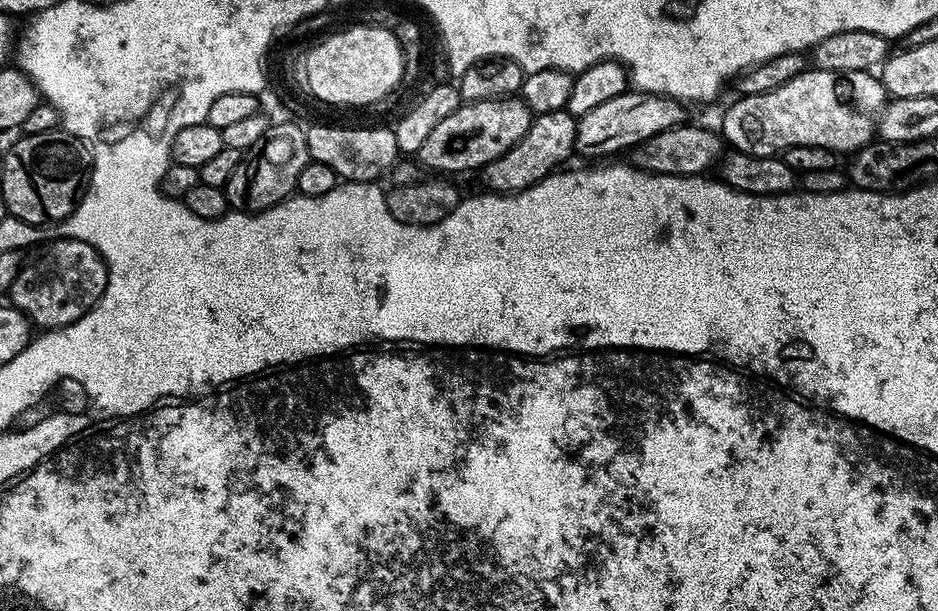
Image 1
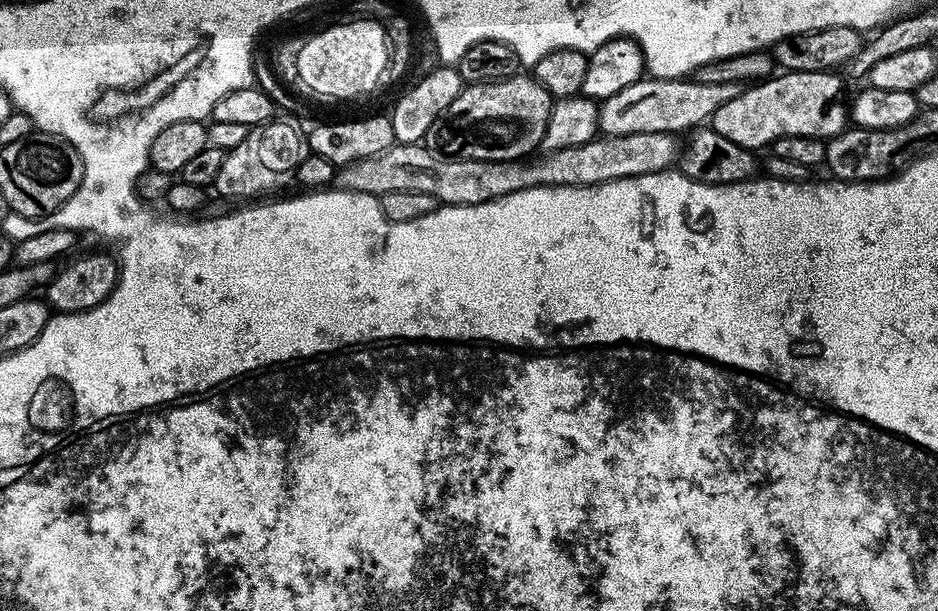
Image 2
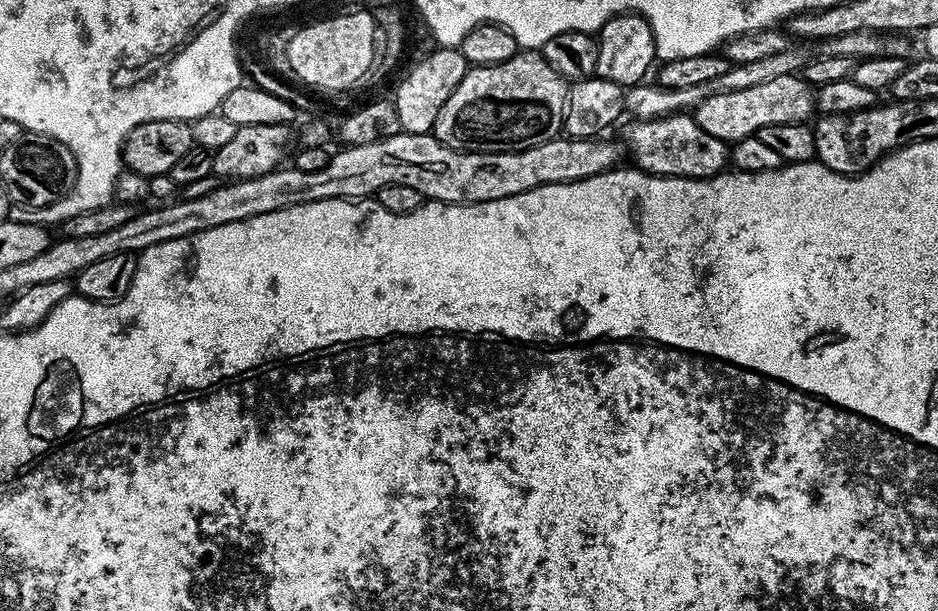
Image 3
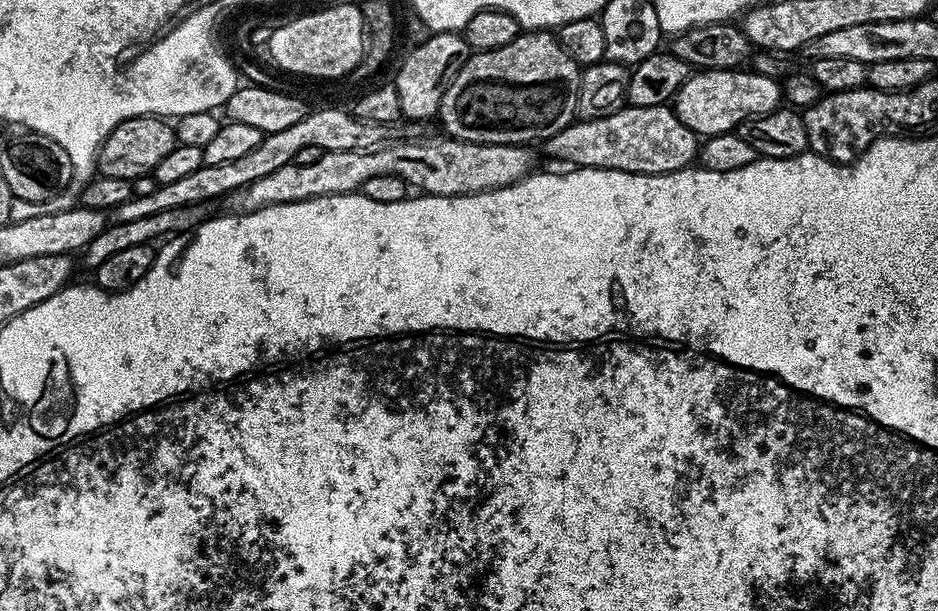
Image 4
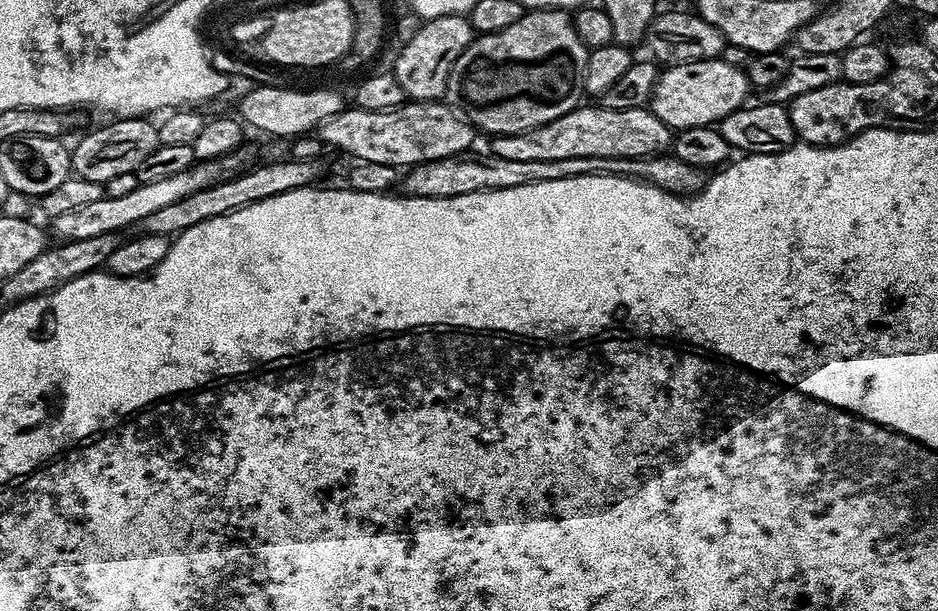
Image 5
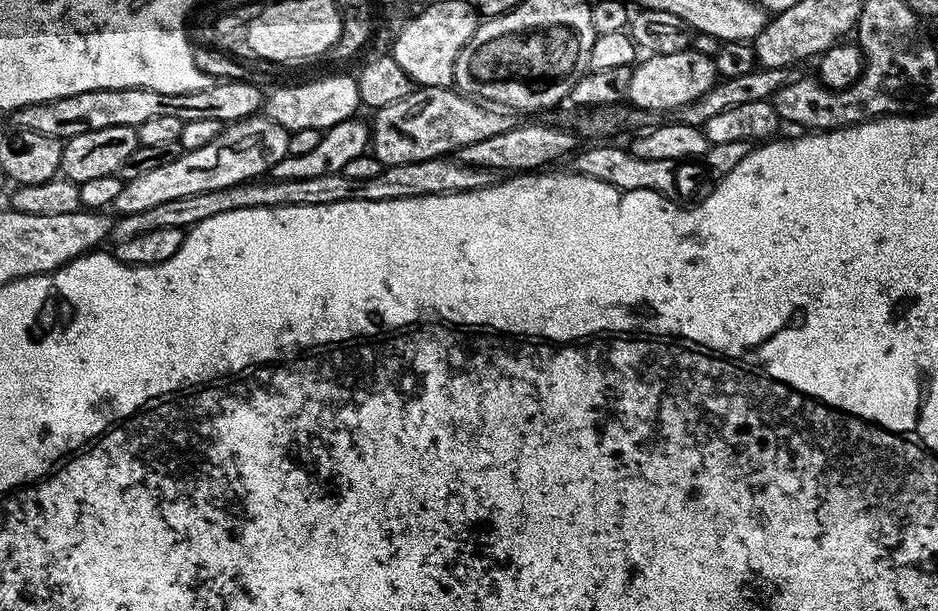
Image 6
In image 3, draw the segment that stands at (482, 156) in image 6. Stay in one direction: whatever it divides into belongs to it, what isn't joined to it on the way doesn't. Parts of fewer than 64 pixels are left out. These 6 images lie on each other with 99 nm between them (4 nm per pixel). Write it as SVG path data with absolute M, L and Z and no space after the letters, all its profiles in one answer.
M677 114L675 116L659 116L653 120L633 119L632 125L624 132L623 147L632 155L631 163L641 172L649 176L684 176L687 180L709 180L711 176L721 175L730 164L730 144L722 138L714 138L714 134L706 134L702 126L698 126L695 115Z

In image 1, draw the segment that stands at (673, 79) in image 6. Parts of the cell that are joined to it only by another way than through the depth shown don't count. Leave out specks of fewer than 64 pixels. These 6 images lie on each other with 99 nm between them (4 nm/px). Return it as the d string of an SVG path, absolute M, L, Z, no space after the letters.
M821 68L805 70L802 74L790 78L786 86L778 86L778 90L736 98L724 112L722 136L735 151L755 156L783 154L786 149L794 146L822 146L837 154L851 154L873 143L878 132L880 113L889 99L879 75L872 72L835 73Z

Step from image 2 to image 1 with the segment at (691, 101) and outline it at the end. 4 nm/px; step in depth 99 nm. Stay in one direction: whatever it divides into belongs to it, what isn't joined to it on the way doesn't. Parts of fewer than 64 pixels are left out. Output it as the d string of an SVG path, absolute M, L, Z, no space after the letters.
M639 90L618 94L618 98L609 98L607 102L594 106L594 110L586 110L586 114L578 117L575 155L612 156L615 152L627 153L654 134L685 123L684 111L685 105L679 100L671 100L669 96L656 96L652 92Z

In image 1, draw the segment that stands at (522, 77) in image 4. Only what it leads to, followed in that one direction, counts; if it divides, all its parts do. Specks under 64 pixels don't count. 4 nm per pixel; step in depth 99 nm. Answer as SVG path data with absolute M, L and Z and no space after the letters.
M520 98L503 100L474 100L461 103L450 118L442 118L430 133L430 138L422 142L418 153L421 165L425 164L432 174L452 174L448 172L468 172L471 168L483 169L491 160L497 160L506 150L510 150L526 134L532 125L534 114Z

